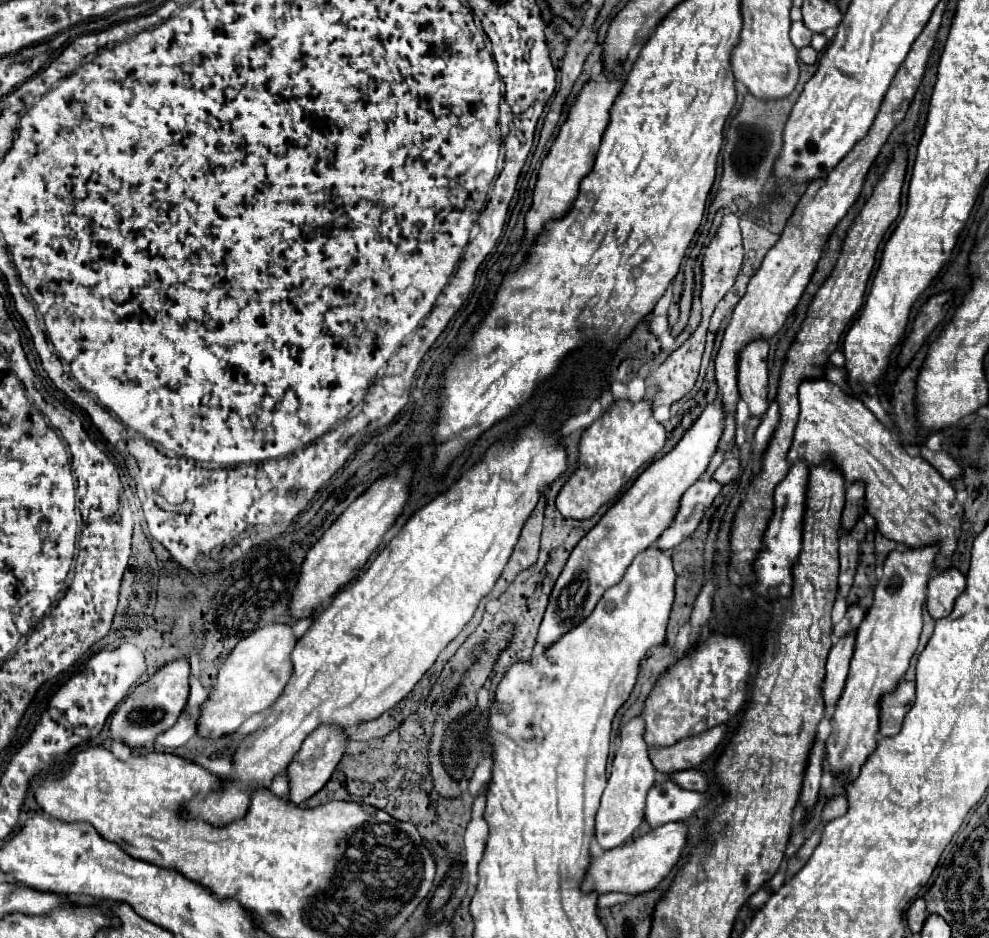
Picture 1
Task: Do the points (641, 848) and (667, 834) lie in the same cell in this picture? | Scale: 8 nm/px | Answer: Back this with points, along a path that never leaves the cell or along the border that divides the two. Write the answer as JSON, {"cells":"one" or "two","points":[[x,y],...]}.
{"cells":"one","points":[[656,846]]}

